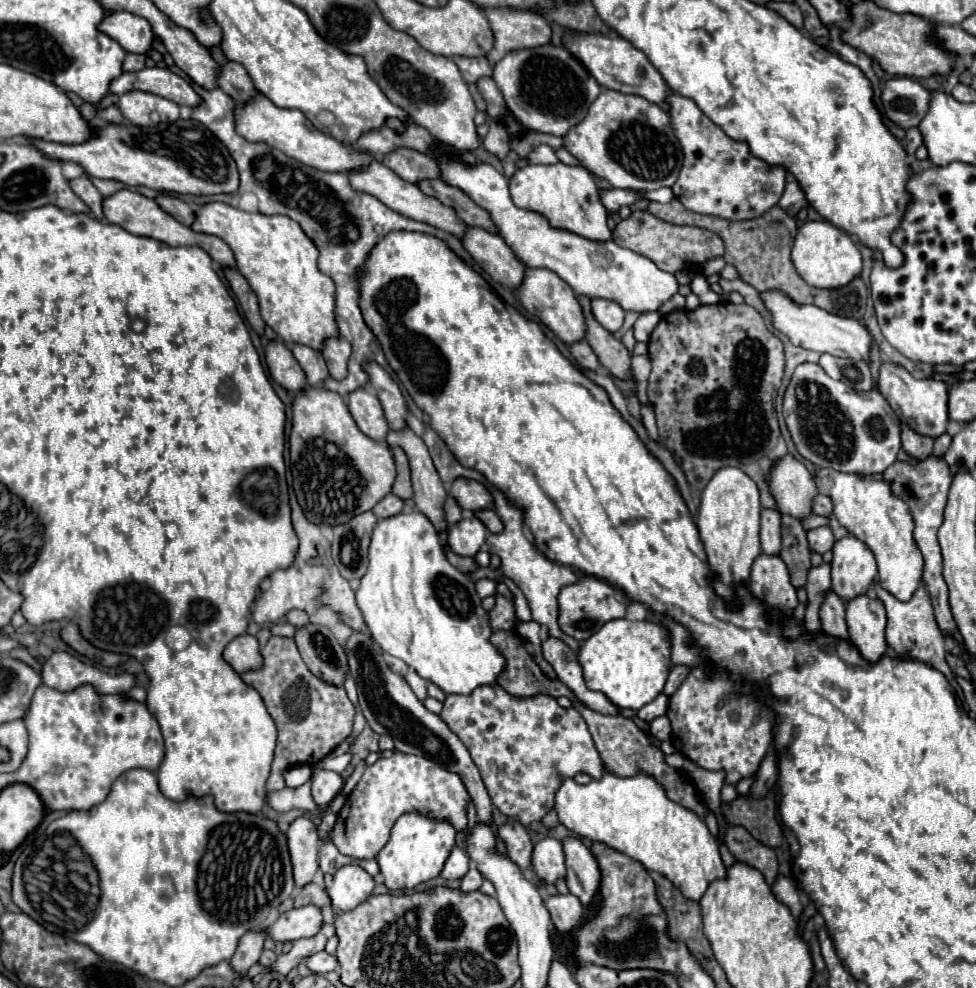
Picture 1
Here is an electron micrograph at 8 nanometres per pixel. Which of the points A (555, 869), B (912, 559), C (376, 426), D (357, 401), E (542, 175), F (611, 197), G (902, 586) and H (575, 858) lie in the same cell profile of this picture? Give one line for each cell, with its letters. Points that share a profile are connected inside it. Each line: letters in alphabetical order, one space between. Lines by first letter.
A
B G
C D
E
F
H

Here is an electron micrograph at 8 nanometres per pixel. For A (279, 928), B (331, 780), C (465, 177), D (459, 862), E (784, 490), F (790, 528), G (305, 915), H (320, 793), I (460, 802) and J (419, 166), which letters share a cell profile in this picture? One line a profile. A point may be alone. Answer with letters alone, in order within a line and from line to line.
A G
B H
C
D
E
F
I
J

